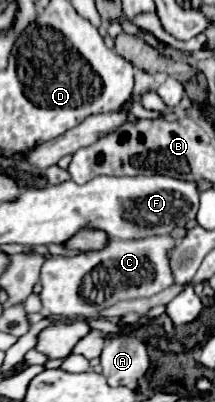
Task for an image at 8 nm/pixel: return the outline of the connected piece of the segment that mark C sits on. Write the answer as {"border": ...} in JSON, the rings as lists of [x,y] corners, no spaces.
{"border":[[[170,234],[140,240],[106,240],[102,250],[86,250],[76,256],[50,256],[40,270],[42,304],[50,314],[92,316],[120,300],[146,298],[174,284],[170,250],[176,240]]]}

